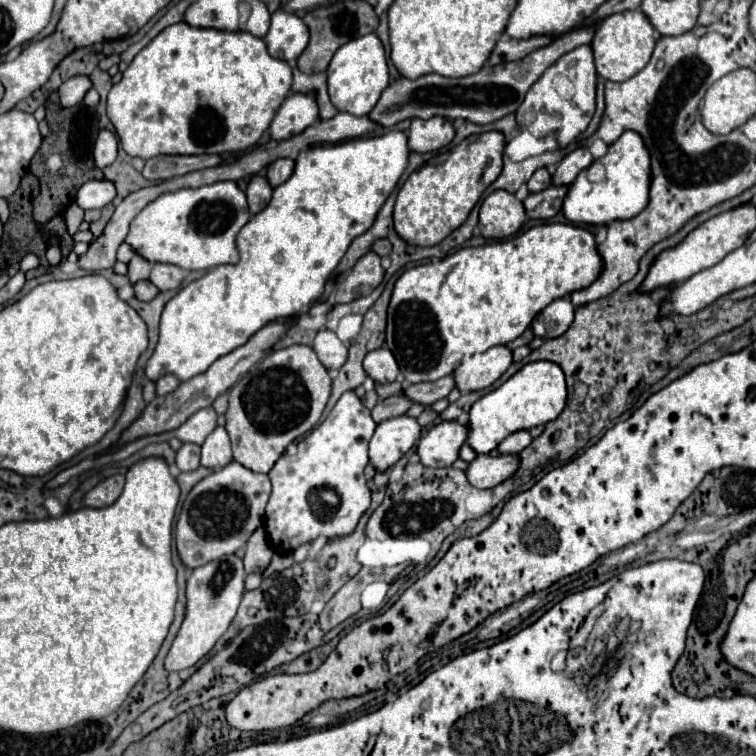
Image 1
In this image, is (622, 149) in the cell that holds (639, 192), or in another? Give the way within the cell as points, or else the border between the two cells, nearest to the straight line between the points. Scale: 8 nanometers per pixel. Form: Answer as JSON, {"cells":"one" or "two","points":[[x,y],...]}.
{"cells":"one","points":[[631,191],[626,160]]}

